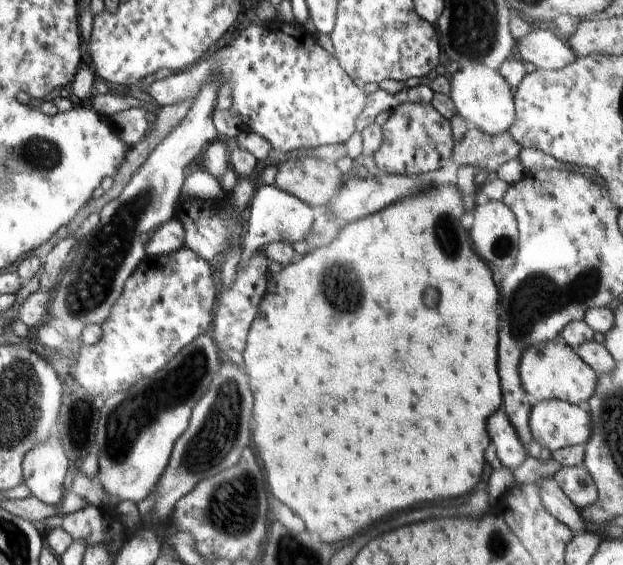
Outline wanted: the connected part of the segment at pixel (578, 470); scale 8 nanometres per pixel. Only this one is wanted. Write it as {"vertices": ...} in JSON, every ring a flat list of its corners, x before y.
{"vertices":[[584,465,562,466,557,473,553,473,552,478,579,511,595,504,597,487]]}

